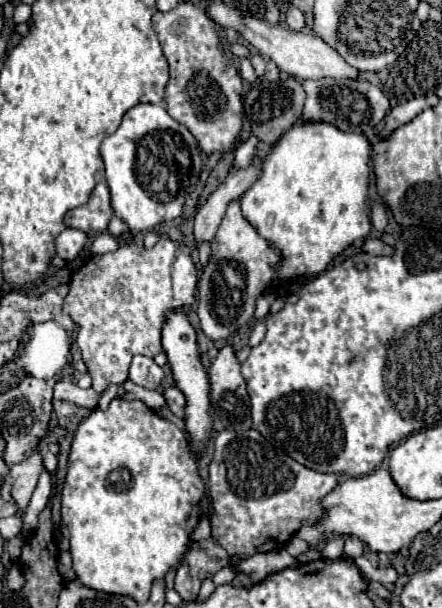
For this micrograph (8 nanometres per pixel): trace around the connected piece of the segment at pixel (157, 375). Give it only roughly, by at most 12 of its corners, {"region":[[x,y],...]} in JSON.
{"region":[[135,356],[129,380],[159,390],[165,372],[153,358]]}

